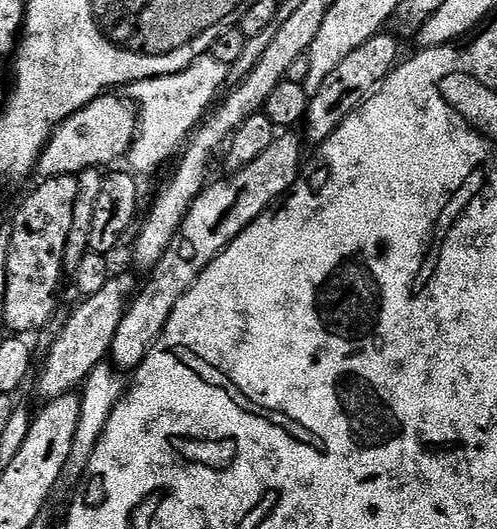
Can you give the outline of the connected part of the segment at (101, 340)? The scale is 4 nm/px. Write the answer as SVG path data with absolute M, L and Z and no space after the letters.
M130 273L113 274L98 290L98 294L85 296L80 305L68 316L68 321L60 328L48 357L44 360L44 369L40 372L41 401L47 402L59 396L69 395L79 389L84 380L98 365L109 359L111 343L118 331L119 323L128 309L130 299L137 289L136 280Z

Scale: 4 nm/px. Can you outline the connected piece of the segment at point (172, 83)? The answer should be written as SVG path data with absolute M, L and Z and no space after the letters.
M209 55L199 56L190 66L186 66L186 70L178 74L136 80L127 85L127 99L138 113L136 139L128 147L126 157L127 167L133 173L152 172L155 168L162 167L164 159L172 151L177 151L213 107L214 101L221 95L220 87L229 83L228 69L228 66L222 65Z

